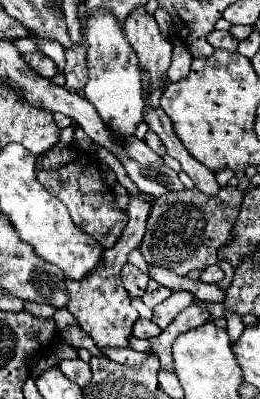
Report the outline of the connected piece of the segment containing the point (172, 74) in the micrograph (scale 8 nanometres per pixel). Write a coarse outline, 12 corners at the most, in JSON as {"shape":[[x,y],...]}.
{"shape":[[173,39],[169,81],[185,79],[191,65],[187,45]]}

